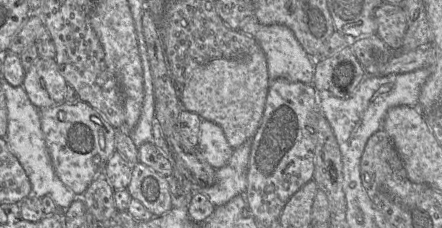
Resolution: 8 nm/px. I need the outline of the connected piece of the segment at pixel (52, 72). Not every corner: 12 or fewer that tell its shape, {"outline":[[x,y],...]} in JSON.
{"outline":[[39,57],[22,86],[38,109],[65,102],[55,59]]}

